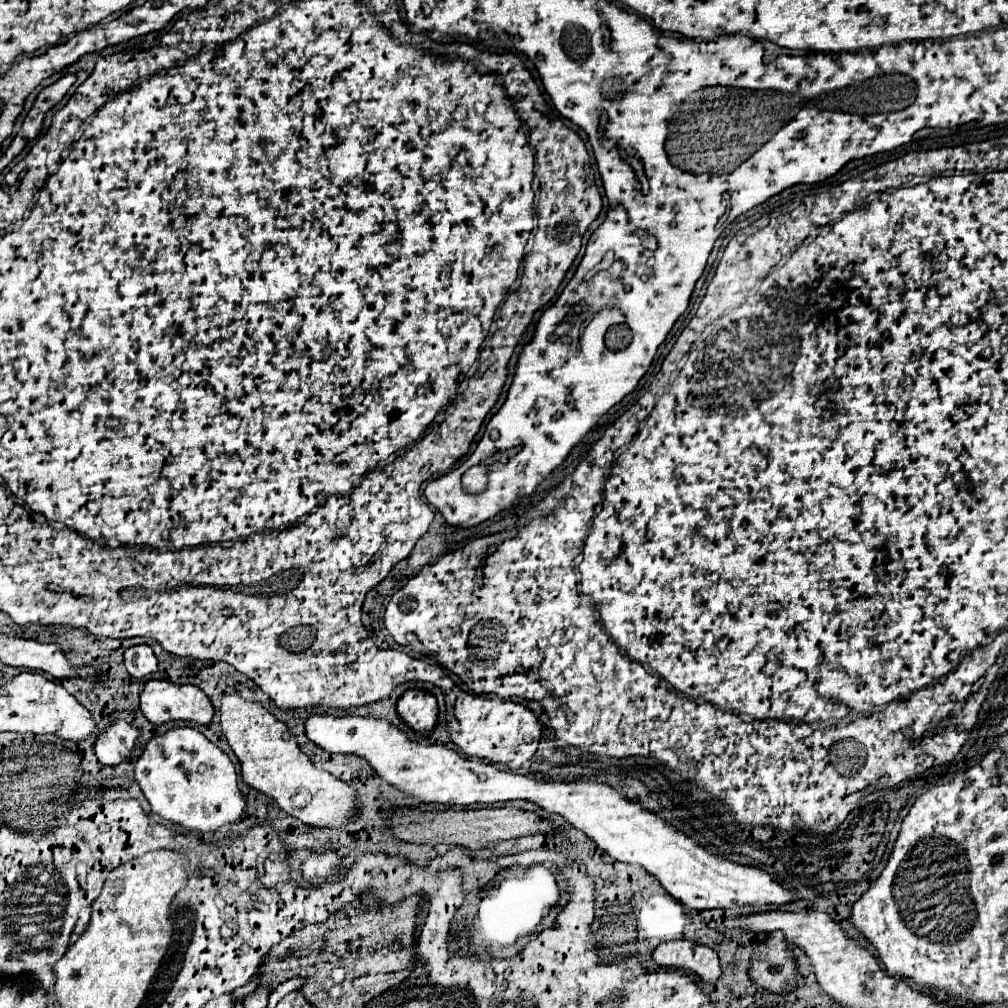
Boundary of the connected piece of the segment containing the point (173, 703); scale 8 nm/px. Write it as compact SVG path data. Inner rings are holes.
M149 680L141 692L141 710L149 722L155 726L167 722L195 722L195 724L209 724L213 720L213 704L207 694L193 686L193 684L173 684L167 680Z

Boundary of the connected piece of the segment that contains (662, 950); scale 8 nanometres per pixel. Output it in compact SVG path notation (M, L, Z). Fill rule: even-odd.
M691 940L661 942L653 954L653 964L665 968L679 968L685 972L699 972L699 982L715 984L721 976L717 952L707 946L699 946Z

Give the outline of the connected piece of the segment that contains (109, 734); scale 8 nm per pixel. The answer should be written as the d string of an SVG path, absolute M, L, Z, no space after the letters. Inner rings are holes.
M123 720L111 724L95 740L95 754L97 754L99 762L105 764L105 766L117 766L117 764L121 764L133 752L137 736L139 736L139 730L133 728L133 726L129 726Z

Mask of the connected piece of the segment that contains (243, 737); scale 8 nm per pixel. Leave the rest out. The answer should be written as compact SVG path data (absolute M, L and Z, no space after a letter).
M237 692L225 694L221 698L221 728L241 762L245 784L273 798L285 814L307 826L329 828L341 828L355 816L355 790L333 774L317 770L297 746L293 732L283 722L275 720L263 706L247 702Z

